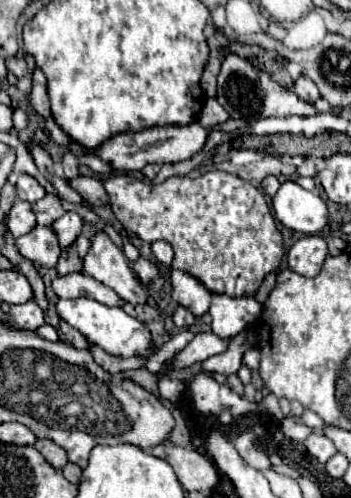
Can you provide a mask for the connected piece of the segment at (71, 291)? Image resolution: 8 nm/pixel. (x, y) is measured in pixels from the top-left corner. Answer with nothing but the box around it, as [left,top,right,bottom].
[52,273,124,307]

